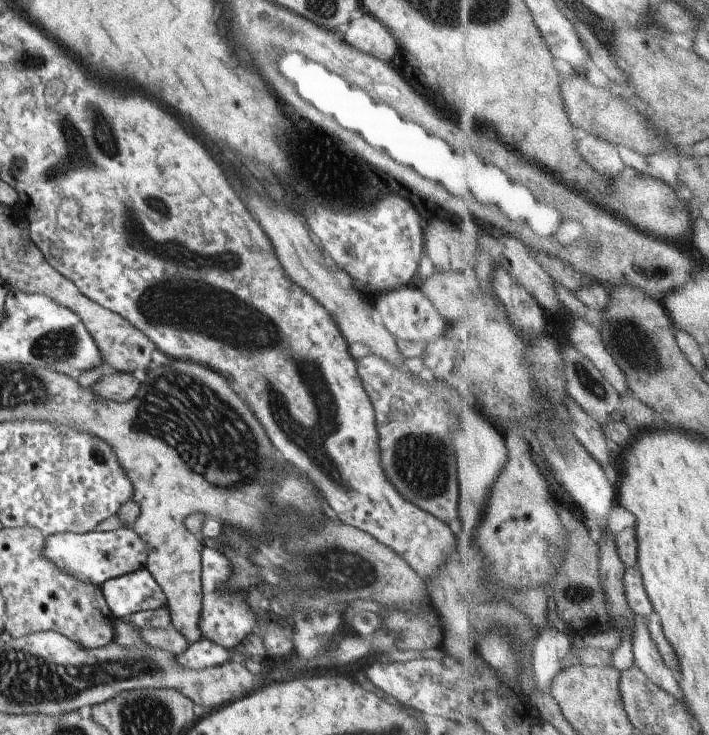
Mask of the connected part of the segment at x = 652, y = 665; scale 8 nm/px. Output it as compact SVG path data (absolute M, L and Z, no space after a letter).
M634 613L634 633L631 638L634 656L633 666L639 667L653 684L675 695L690 712L684 702L684 695L679 684L677 672L672 671L663 660L654 636L651 634L649 622L644 616Z

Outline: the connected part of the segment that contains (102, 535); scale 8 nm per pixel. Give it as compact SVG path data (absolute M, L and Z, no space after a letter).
M117 526L107 531L84 533L60 532L46 535L40 555L64 573L86 585L101 586L107 579L140 570L148 553L147 547L130 527Z

